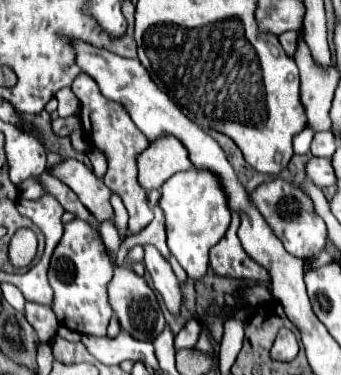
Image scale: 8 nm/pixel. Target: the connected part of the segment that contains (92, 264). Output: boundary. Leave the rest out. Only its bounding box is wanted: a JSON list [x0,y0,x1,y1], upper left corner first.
[48,219,112,335]

